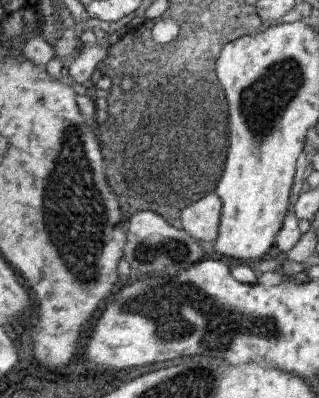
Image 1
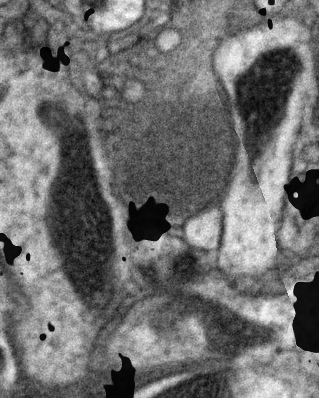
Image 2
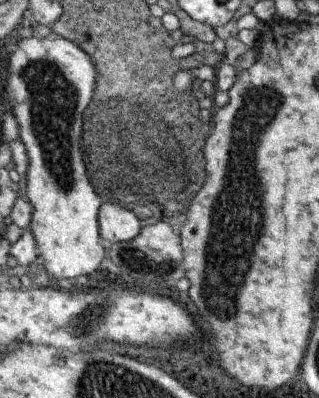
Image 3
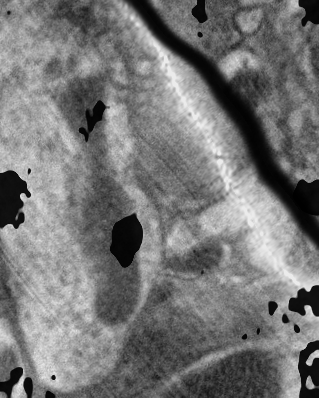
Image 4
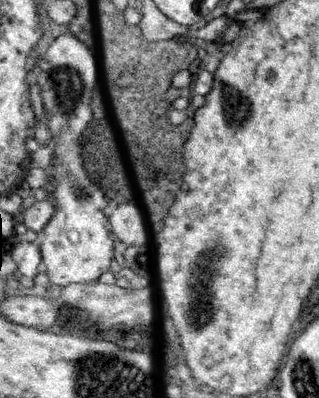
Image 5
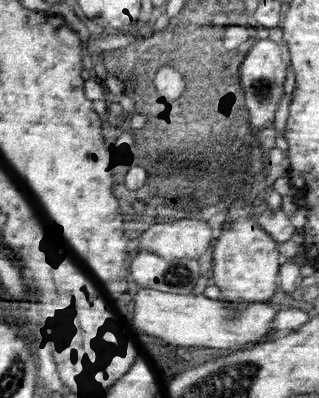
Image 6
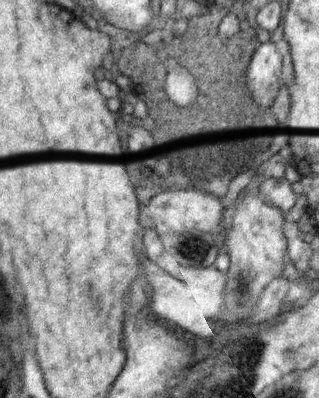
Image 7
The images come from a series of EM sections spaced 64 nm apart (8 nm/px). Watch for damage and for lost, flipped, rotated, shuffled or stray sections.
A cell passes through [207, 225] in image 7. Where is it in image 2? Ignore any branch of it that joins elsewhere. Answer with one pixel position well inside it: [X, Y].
[203, 230]

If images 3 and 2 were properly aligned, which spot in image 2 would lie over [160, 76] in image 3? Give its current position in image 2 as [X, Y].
[161, 85]

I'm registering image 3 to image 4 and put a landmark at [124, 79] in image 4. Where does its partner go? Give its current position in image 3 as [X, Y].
[215, 85]

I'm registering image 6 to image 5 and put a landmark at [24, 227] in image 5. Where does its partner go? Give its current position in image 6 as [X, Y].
[293, 235]

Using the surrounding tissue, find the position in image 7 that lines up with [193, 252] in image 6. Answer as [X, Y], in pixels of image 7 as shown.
[203, 222]

